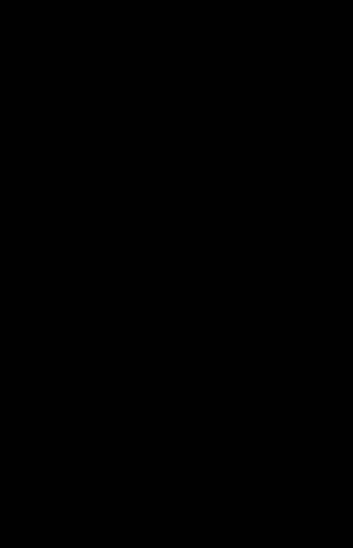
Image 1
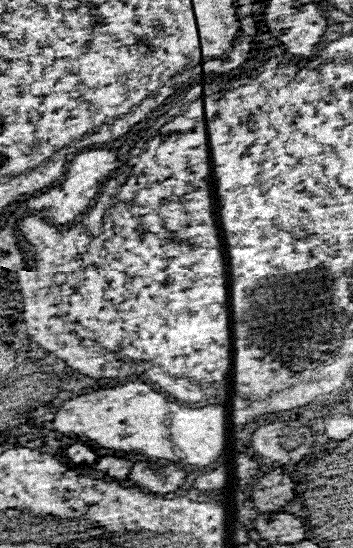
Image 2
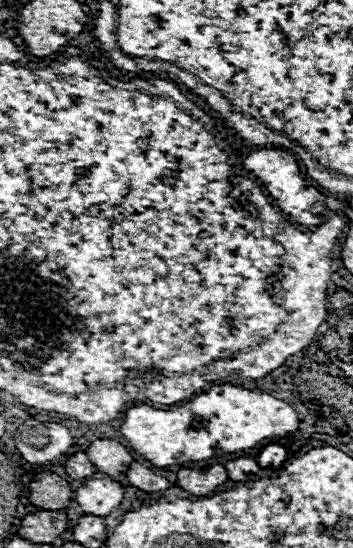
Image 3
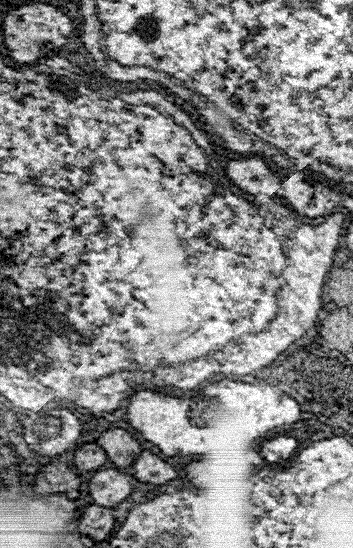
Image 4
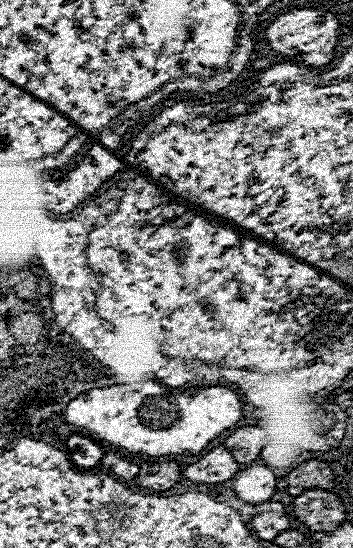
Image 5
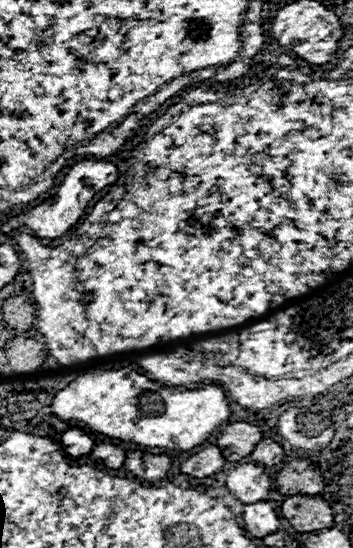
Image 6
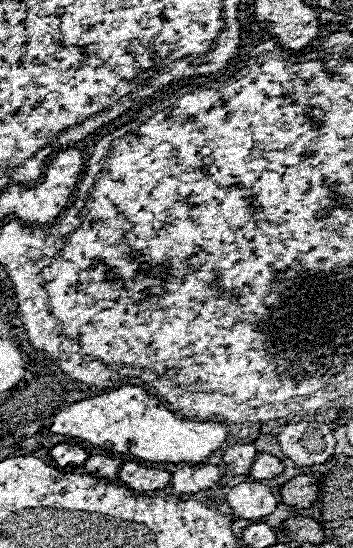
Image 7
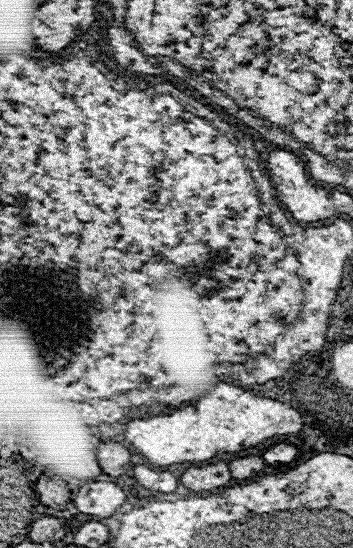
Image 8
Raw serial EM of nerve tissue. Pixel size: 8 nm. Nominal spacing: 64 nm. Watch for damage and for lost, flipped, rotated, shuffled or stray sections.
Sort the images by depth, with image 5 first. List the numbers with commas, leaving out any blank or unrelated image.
5, 4, 6, 3, 2, 8, 7

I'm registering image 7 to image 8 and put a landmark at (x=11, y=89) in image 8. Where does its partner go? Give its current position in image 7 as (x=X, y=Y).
(x=341, y=89)

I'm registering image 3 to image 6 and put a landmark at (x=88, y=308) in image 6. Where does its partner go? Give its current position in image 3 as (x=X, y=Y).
(x=269, y=292)

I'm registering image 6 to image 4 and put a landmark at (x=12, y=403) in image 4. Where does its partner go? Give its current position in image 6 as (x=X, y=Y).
(x=328, y=386)

